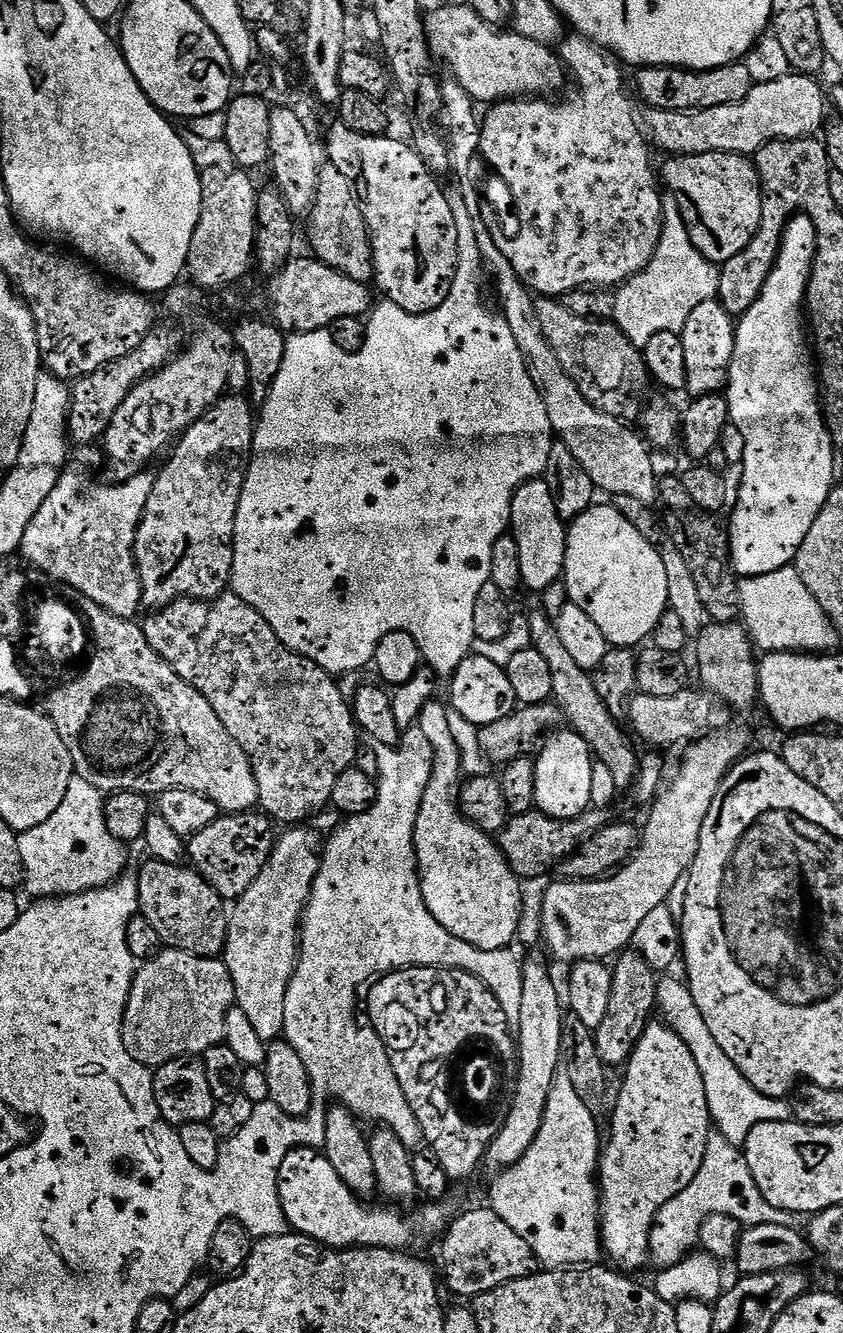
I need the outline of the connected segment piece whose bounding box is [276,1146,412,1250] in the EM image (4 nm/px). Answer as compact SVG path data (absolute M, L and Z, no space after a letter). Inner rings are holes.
M294 1146L286 1154L286 1158L282 1158L282 1166L280 1167L280 1173L276 1179L276 1189L280 1195L280 1201L282 1202L282 1210L284 1211L284 1217L288 1220L289 1229L293 1233L301 1236L310 1237L315 1243L326 1248L394 1248L397 1250L405 1247L404 1243L412 1236L412 1228L399 1216L397 1209L392 1206L384 1206L388 1208L371 1208L371 1203L365 1202L361 1197L356 1196L348 1187L346 1182L342 1182L342 1178L338 1178L338 1170L334 1170L334 1166L330 1166L330 1162L324 1157L323 1151L317 1150L316 1152L312 1148L300 1148L300 1146Z

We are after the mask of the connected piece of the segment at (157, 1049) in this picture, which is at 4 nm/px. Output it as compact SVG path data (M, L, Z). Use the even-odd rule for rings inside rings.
M165 947L141 964L144 965L135 969L132 978L122 1022L122 1042L134 1059L155 1070L175 1056L200 1056L210 1046L225 1043L226 1014L235 1005L236 995L230 970L226 970L223 959Z

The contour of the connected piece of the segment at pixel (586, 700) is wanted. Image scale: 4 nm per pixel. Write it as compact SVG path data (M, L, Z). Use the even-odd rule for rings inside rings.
M536 612L526 620L526 635L528 634L531 647L546 658L546 667L550 670L550 686L552 687L551 703L556 705L557 713L562 717L569 729L577 732L586 742L593 757L602 766L610 770L614 777L614 786L618 790L631 789L635 785L636 777L640 769L641 757L636 756L636 748L628 741L629 733L612 717L609 705L605 697L600 695L598 684L590 677L589 669L578 666L568 651L564 649L562 641L558 639L558 632L551 615L544 612Z

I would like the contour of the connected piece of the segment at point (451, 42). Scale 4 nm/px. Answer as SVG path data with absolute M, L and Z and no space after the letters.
M445 3L442 8L436 8L432 13L425 15L424 38L426 47L433 57L444 60L449 68L451 79L456 80L463 86L472 100L484 106L491 106L502 100L513 98L540 98L545 94L556 94L560 87L563 89L566 69L557 53L549 45L539 44L524 38L522 35L507 30L501 30L495 24L487 24L469 4L450 5Z

